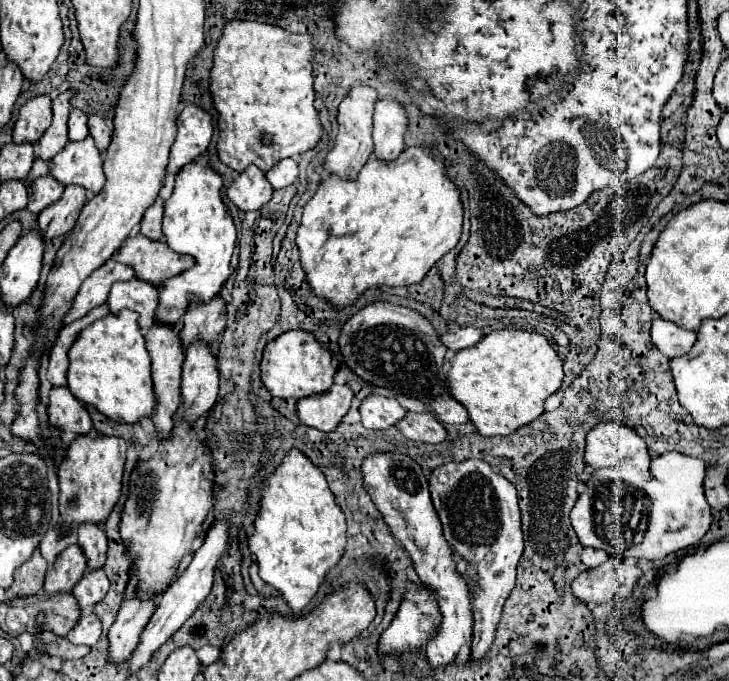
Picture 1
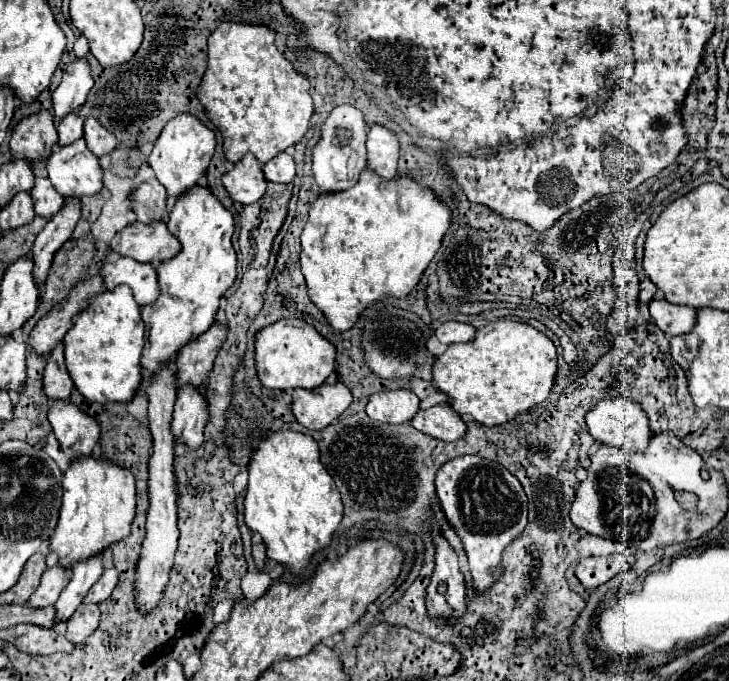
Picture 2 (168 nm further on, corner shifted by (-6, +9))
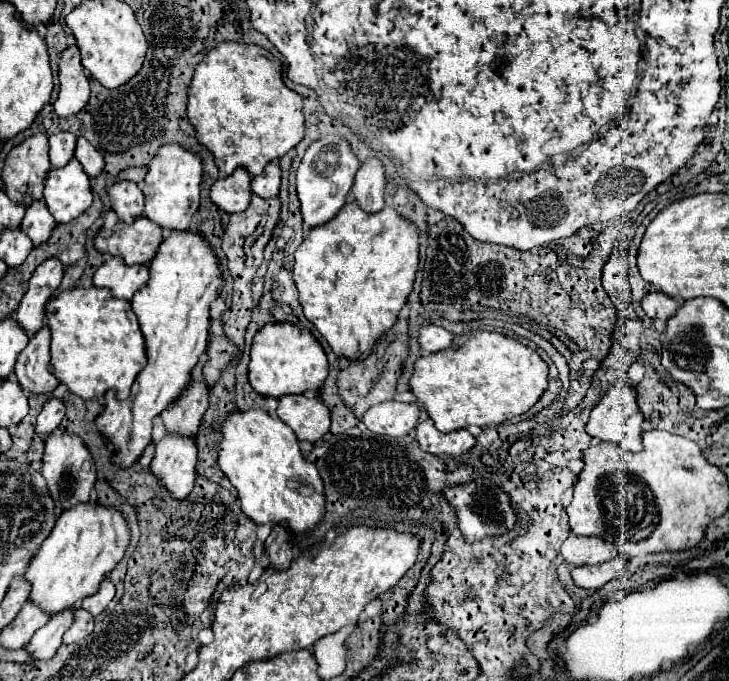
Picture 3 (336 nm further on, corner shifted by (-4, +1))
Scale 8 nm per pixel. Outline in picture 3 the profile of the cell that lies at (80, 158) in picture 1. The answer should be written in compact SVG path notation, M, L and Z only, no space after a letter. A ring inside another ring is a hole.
M76 158L62 168L52 168L46 178L44 202L58 224L70 222L90 208L94 200L88 174Z

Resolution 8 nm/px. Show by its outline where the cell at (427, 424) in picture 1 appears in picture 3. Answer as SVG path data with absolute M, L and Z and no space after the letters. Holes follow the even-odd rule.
M430 418L416 426L416 440L420 442L422 450L436 456L460 456L476 444L474 436L468 430L456 430L446 434L440 432Z

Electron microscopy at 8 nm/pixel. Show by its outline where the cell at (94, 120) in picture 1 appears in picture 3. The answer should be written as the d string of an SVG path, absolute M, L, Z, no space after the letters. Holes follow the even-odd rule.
M78 138L74 156L80 160L80 164L84 166L84 170L86 170L88 176L98 176L104 170L104 158L102 158L102 154L86 138Z

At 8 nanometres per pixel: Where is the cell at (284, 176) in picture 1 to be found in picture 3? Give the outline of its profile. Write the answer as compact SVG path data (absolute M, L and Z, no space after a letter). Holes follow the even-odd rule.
M270 162L260 176L252 176L252 192L262 196L262 198L278 196L278 192L280 192L280 176L282 176L280 166Z

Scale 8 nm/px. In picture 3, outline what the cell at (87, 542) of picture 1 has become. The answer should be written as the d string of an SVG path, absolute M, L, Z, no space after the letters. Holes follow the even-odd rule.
M64 610L64 614L54 614L46 626L42 626L40 630L36 630L36 634L32 636L32 640L28 642L28 652L36 658L36 660L48 660L56 654L56 650L62 644L62 636L64 632L70 628L72 624L72 610Z

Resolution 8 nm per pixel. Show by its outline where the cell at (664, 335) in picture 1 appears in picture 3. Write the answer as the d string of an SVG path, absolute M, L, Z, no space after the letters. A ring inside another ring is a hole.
M650 292L648 296L642 298L644 312L652 320L660 320L660 322L668 322L668 318L672 318L672 314L676 314L676 310L680 306L682 306L682 300L680 298L666 296L662 292Z

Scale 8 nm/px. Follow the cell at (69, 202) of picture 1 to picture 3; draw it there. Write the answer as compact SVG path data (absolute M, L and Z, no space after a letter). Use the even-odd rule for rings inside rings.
M48 258L44 260L34 272L32 278L28 280L28 290L22 296L22 302L16 310L16 320L20 326L28 332L38 332L44 316L44 306L50 300L52 292L60 284L64 274L64 264L58 258Z

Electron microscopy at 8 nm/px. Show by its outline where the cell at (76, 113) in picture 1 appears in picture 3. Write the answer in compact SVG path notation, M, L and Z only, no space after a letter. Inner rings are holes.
M58 132L50 138L50 164L54 168L66 166L66 162L74 156L72 150L76 148L76 136L72 132Z

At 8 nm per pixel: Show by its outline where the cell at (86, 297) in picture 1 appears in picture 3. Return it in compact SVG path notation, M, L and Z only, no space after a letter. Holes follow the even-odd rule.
M44 326L36 332L16 360L16 378L32 394L52 394L60 384L50 368L50 330Z

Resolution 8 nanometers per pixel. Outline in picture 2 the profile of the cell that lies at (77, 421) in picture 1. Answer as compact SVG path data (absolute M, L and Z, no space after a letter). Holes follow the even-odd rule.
M52 402L48 422L60 444L60 450L68 456L70 462L92 454L100 438L100 426L94 418L78 410L74 404Z

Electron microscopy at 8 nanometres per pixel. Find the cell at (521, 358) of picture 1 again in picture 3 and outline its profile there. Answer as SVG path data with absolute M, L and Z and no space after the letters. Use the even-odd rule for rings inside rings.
M472 332L454 348L422 356L414 364L410 388L442 432L468 426L498 426L528 412L548 388L548 364L536 350L498 332Z

